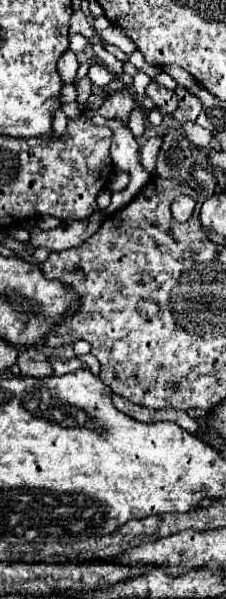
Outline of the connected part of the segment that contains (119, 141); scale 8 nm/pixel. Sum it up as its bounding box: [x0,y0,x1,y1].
[92,113,150,215]

